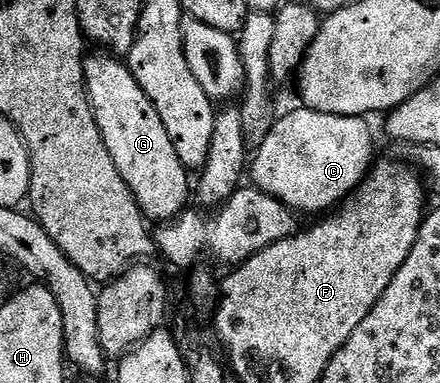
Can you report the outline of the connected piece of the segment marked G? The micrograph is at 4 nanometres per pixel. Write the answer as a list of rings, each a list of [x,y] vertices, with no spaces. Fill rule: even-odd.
[[[95,52],[83,63],[87,95],[93,108],[93,116],[101,128],[105,148],[121,172],[121,180],[133,192],[137,204],[152,223],[162,224],[183,213],[189,202],[193,186],[187,178],[189,171],[181,164],[173,140],[157,116],[157,108],[141,92],[141,84],[131,75],[131,69],[118,57],[107,52]],[[188,198],[188,202],[187,202]],[[155,221],[155,222],[154,222]]]

